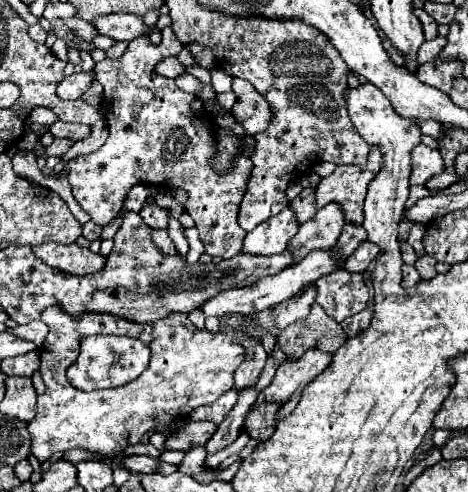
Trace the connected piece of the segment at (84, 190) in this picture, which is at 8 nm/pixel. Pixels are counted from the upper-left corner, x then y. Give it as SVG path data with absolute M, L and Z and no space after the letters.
M168 26L162 29L162 41L152 45L146 37L128 43L120 59L108 59L94 65L96 81L104 87L102 115L108 121L110 135L106 143L90 153L66 163L66 179L72 187L74 199L90 213L98 225L110 223L122 209L128 191L134 185L154 185L168 189L184 189L188 201L184 209L196 221L196 229L212 257L230 259L242 251L246 231L240 229L236 217L240 201L246 193L252 161L240 157L236 167L226 175L216 175L208 165L214 151L214 127L204 113L204 103L190 93L176 87L174 79L154 75L152 69L164 57L176 56L183 49Z

